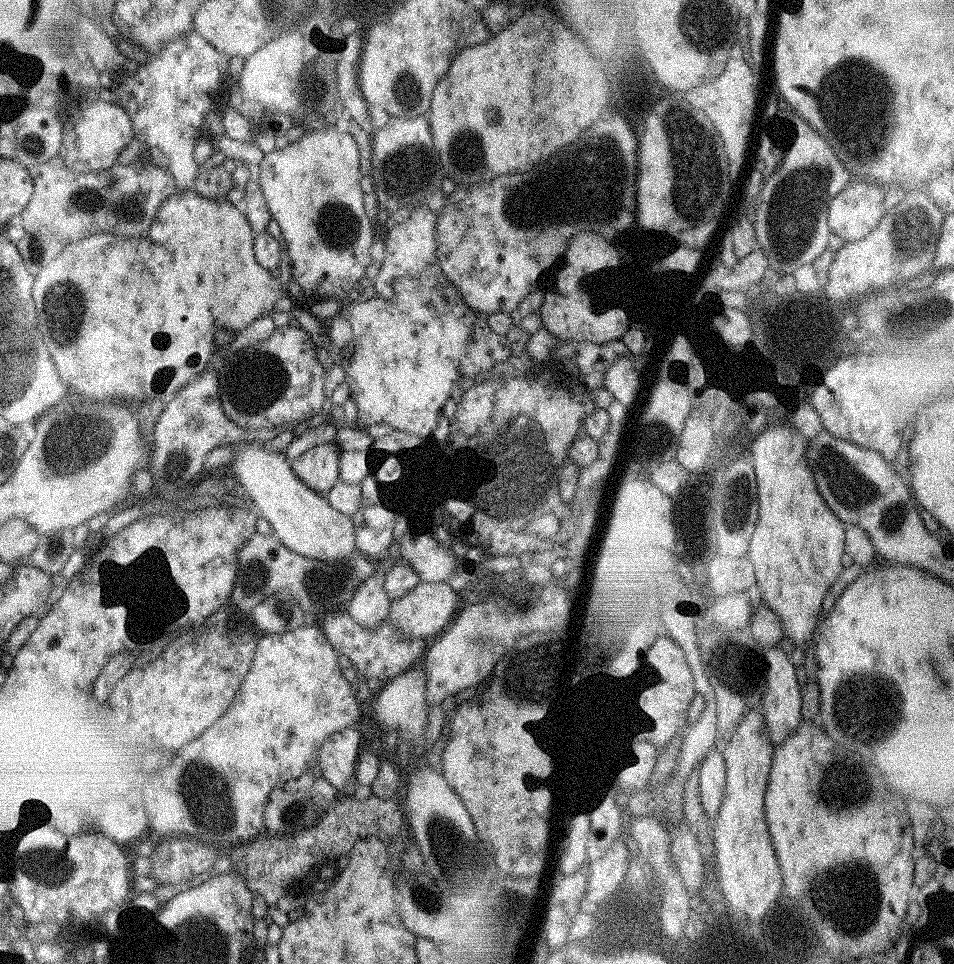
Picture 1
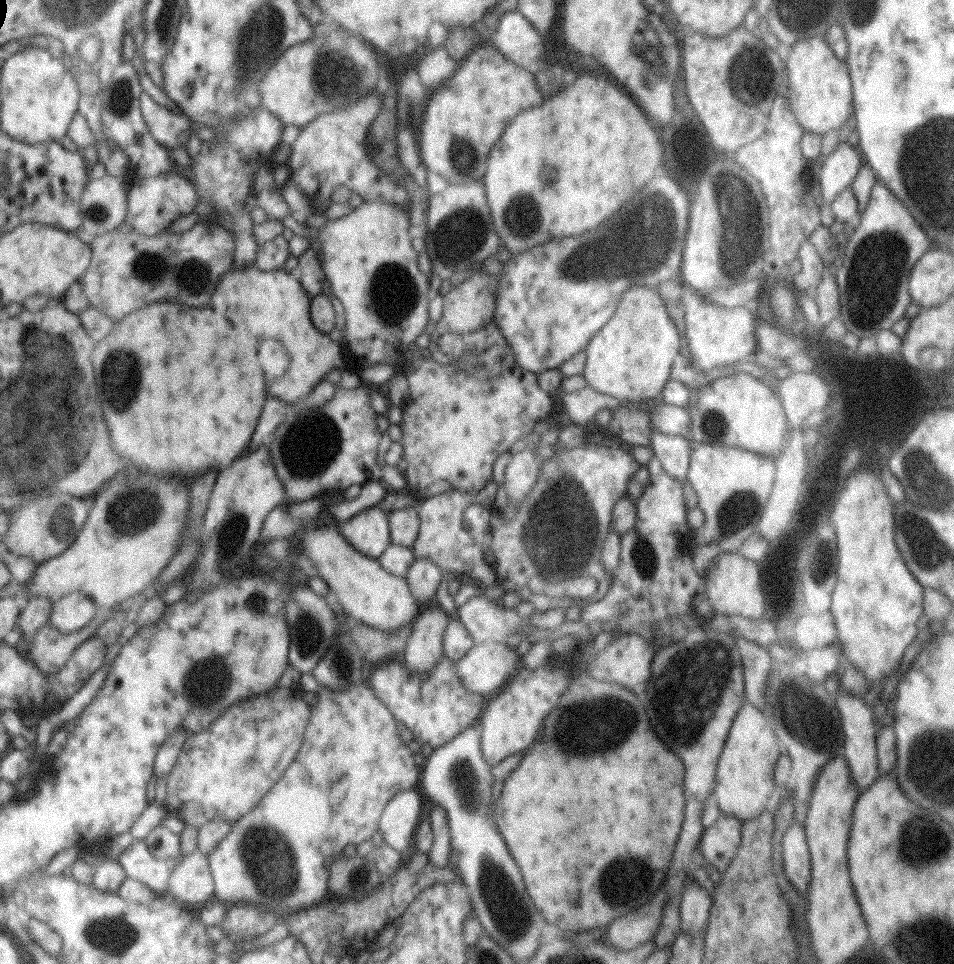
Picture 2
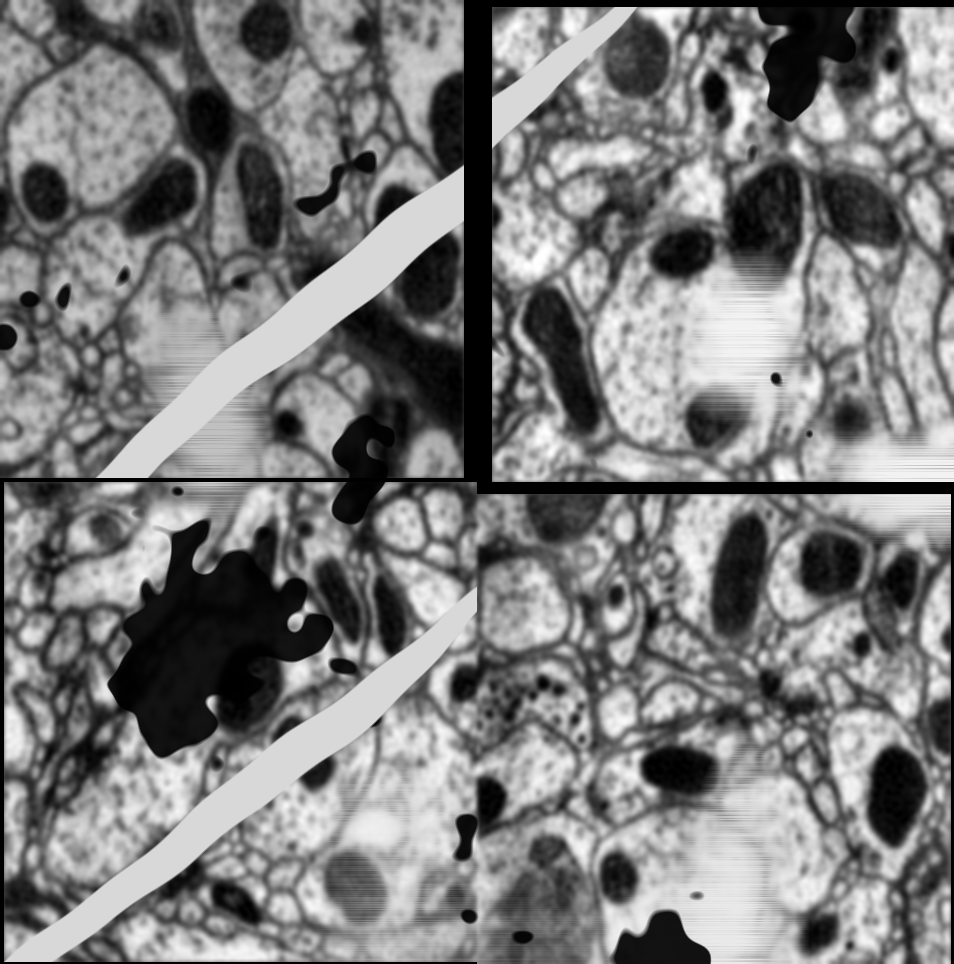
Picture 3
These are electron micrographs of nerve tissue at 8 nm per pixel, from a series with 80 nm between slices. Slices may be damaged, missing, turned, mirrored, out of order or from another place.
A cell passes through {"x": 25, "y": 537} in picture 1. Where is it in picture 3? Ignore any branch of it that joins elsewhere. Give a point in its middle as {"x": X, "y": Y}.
{"x": 101, "y": 624}

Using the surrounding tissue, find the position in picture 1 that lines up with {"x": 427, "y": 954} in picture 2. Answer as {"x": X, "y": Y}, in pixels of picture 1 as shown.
{"x": 373, "y": 896}

